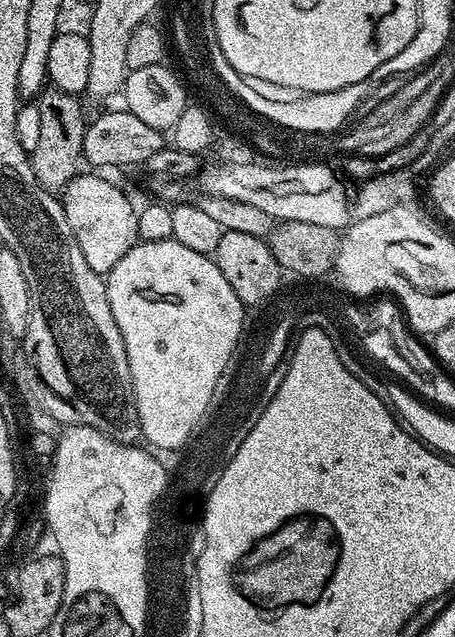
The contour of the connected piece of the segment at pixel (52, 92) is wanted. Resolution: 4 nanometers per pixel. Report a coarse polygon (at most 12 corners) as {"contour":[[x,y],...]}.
{"contour":[[37,96],[40,137],[29,152],[46,191],[79,174],[87,116],[79,96]]}

